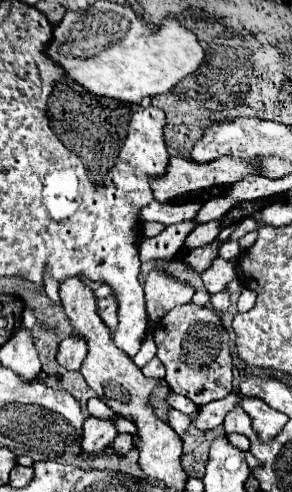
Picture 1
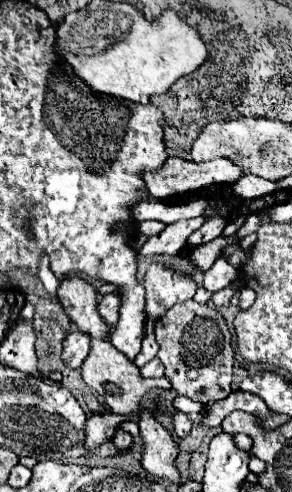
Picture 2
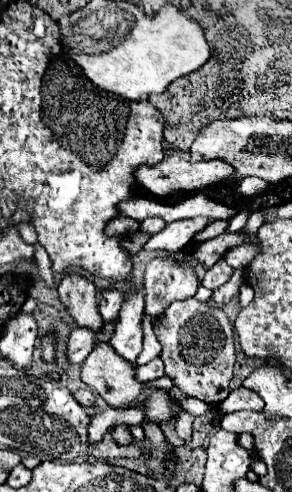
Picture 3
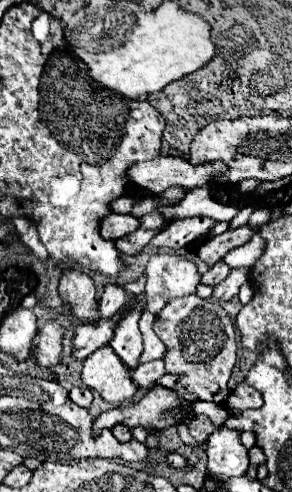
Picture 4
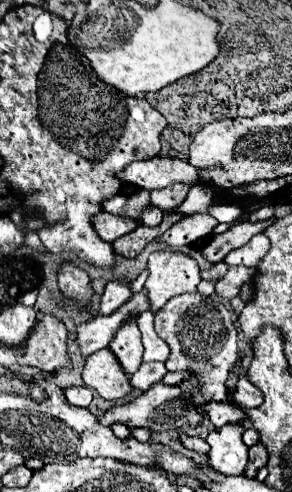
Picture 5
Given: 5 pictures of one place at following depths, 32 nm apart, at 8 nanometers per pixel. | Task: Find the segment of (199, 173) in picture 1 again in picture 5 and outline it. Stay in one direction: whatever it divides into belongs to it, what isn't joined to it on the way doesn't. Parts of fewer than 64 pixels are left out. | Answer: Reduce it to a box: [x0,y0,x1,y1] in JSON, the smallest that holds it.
[116,158,200,190]

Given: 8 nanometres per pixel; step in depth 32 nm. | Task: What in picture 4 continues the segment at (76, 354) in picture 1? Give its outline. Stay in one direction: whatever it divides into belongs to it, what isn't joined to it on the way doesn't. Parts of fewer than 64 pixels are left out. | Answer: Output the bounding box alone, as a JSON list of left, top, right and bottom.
[72,312,120,360]

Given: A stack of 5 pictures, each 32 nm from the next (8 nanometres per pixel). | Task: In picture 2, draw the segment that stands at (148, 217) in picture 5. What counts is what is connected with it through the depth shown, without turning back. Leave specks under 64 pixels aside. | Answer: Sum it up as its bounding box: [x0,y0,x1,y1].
[138,220,166,237]

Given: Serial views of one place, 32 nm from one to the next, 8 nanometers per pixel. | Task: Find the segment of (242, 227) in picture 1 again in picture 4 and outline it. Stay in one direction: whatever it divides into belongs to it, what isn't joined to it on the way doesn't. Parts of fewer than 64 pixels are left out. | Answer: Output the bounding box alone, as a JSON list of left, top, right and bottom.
[248,208,270,227]

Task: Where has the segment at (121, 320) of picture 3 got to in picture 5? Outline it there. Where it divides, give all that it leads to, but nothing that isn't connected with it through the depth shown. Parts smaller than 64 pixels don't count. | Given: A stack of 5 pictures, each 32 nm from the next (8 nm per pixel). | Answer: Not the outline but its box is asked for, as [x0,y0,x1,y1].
[108,320,142,376]

